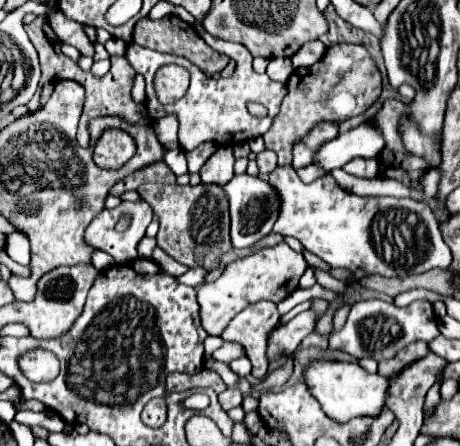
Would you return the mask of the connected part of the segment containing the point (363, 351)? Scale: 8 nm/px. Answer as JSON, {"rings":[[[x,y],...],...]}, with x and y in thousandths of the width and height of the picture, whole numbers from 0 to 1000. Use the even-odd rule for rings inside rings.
{"rings":[[[807,668],[807,673],[789,673],[789,677],[776,677],[763,686],[750,731],[715,753],[715,785],[746,785],[772,803],[802,798],[802,803],[815,803],[820,812],[828,812],[828,807],[859,798],[872,780],[880,780],[885,771],[893,771],[902,762],[933,767],[946,753],[954,753],[954,740],[950,740],[950,717],[946,717],[937,677],[915,673],[915,677],[898,677],[880,691],[867,691],[837,673]]]}

